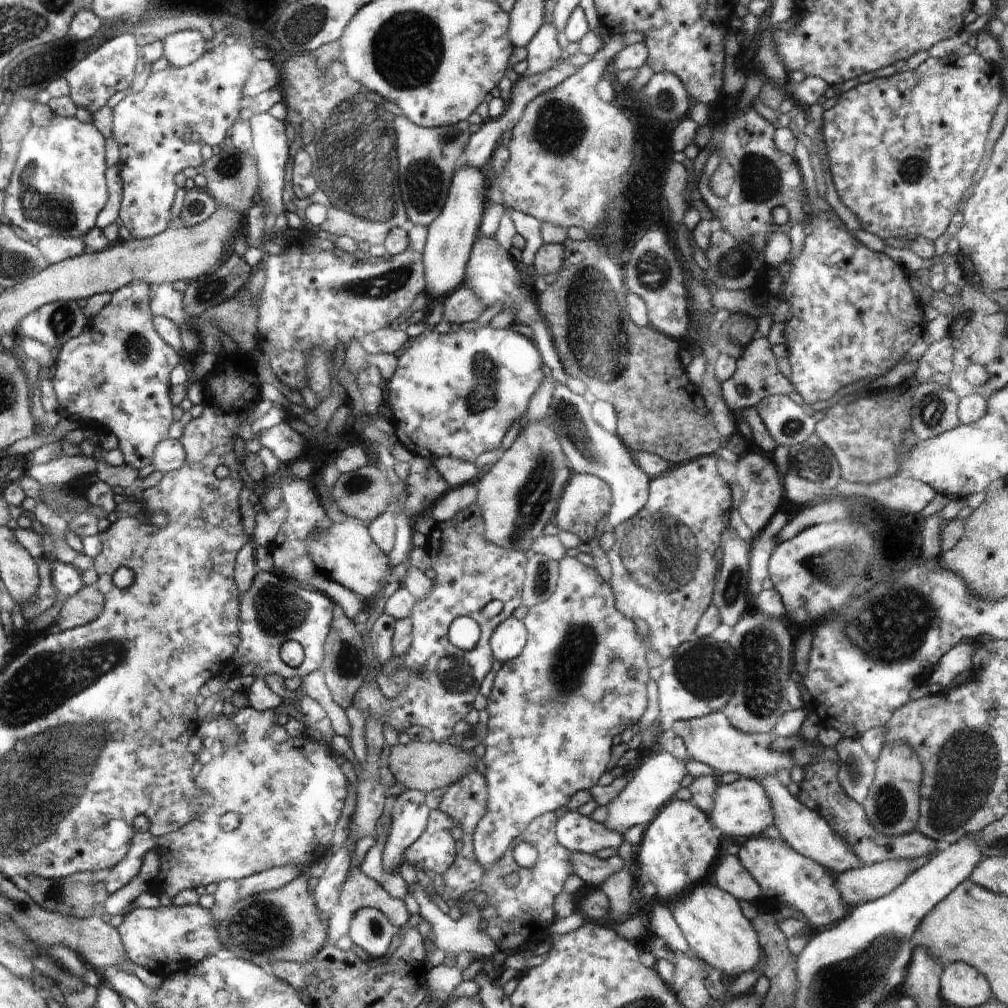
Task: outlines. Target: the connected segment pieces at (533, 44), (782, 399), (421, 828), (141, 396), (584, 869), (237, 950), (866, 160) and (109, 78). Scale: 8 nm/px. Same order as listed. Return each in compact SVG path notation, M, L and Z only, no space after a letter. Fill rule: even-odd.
M544 22L536 36L526 45L526 75L534 76L546 72L560 59L560 45L556 39L557 30L553 23Z
M788 395L765 396L756 406L764 426L770 436L775 440L775 446L791 446L802 444L812 433L815 432L815 422L812 416L802 408L802 405L791 400Z
M406 789L396 796L392 807L392 827L382 855L385 872L398 872L403 852L427 829L430 812L422 791Z
M138 281L137 283L130 283L129 285L123 286L121 289L116 290L112 293L112 299L108 304L102 308L100 313L92 318L92 328L94 330L106 330L106 332L82 332L71 338L68 342L65 342L60 348L60 356L58 360L55 360L56 364L56 378L54 378L54 390L58 390L58 408L64 412L66 418L78 418L78 423L84 426L86 422L98 422L103 424L106 431L112 432L116 438L118 438L118 447L120 452L124 456L124 462L135 468L137 471L142 473L142 468L148 468L148 464L152 462L152 454L155 454L157 448L154 446L160 446L160 443L168 438L168 426L172 424L172 401L170 398L170 384L168 384L168 378L170 378L170 372L172 368L180 362L178 358L178 351L172 348L161 335L156 334L157 330L154 330L154 322L152 320L152 314L150 314L149 302L151 301L150 294L148 293L149 284L144 281Z
M573 853L573 865L576 867L576 874L584 880L586 887L592 888L598 888L608 880L608 877L626 866L618 855L609 860L584 853Z
M310 873L298 875L278 890L247 896L230 908L230 916L217 926L217 937L225 951L221 954L248 959L268 968L272 961L305 963L326 944L326 922L320 914L315 893L310 892Z
M977 52L971 55L951 53L942 58L929 57L916 69L910 69L890 77L877 77L867 83L859 83L850 90L836 95L836 98L827 105L823 114L824 136L828 145L830 156L830 170L840 200L852 210L859 218L862 229L872 232L881 238L902 238L923 236L935 241L942 234L951 234L958 220L958 204L965 201L971 192L972 176L980 166L983 152L985 151L987 134L996 116L996 109L1003 99L1003 77L1000 66L987 63Z
M125 33L104 42L98 50L88 54L84 60L80 60L74 68L71 68L66 74L65 79L69 84L69 95L76 107L82 106L88 112L100 110L116 95L116 92L122 92L130 86L136 70L136 37Z

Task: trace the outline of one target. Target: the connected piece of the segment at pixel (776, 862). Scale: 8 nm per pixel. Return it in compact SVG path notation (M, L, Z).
M769 836L749 838L740 847L737 857L761 888L765 901L758 904L760 908L769 909L770 900L792 904L804 920L808 920L815 928L844 918L846 908L835 885L836 876L821 863L794 850L790 843L782 839L771 839Z

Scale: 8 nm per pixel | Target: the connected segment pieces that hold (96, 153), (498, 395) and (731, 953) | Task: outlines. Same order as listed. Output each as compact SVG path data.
M76 117L56 118L47 128L30 126L19 144L19 153L10 175L5 192L4 214L12 224L22 228L30 238L43 239L52 235L84 237L95 227L98 215L109 194L106 192L104 164L104 136L94 128L94 124L84 124Z
M490 326L482 327L480 330L468 331L458 330L458 332L450 331L448 333L436 333L432 329L426 329L425 332L417 337L410 339L407 343L402 355L397 358L397 367L392 375L392 379L388 381L388 402L392 410L394 411L394 434L398 441L408 448L408 450L414 450L416 456L420 458L426 458L428 462L436 460L436 458L452 457L460 458L460 460L468 460L468 462L476 462L476 458L488 450L496 450L502 442L502 438L506 436L508 428L526 412L526 408L529 408L528 402L532 398L532 394L536 392L536 388L542 384L542 360L540 360L538 354L538 348L532 340L528 340L524 334L518 334L518 332L512 332L512 328L494 329Z
M698 882L684 892L682 898L670 908L690 949L694 949L710 966L717 967L730 978L752 970L762 960L763 949L752 923L740 912L738 899L729 891L714 884Z

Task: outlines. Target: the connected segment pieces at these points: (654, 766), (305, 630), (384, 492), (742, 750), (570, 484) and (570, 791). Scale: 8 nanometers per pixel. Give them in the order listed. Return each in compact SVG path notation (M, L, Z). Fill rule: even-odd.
M660 750L644 761L643 764L636 764L630 782L627 782L619 796L606 806L607 819L603 822L604 826L623 836L633 826L648 826L663 806L671 800L674 793L681 788L680 781L687 774L685 764L686 762L679 762L673 758L670 753Z
M259 572L254 578L251 589L242 597L240 604L240 622L239 633L240 642L234 653L234 660L244 666L244 664L253 662L256 665L253 676L270 674L278 674L282 678L292 678L292 676L306 676L316 670L322 664L322 656L324 656L324 640L328 636L328 628L330 628L332 618L332 600L329 595L324 596L323 592L318 594L318 590L304 588L302 582L290 576L280 576L275 572ZM286 640L295 640L304 648L304 662L297 667L286 666L281 659L281 646Z
M370 463L361 469L341 473L332 486L332 498L346 516L368 525L370 520L386 513L392 500L392 486L382 470Z
M720 711L707 714L695 719L676 719L666 721L665 726L671 728L675 736L684 742L690 760L697 760L710 766L712 770L724 774L724 772L736 772L740 777L756 779L776 776L776 770L788 768L791 770L794 764L808 765L813 759L814 746L802 745L796 739L780 736L774 730L769 733L746 733L739 731Z
M574 472L565 486L560 508L552 521L560 531L574 533L582 543L588 543L595 538L598 521L612 508L612 502L612 490L604 479L594 474Z
M565 555L558 562L559 577L557 585L544 602L530 607L528 614L523 618L527 630L527 641L524 650L508 662L501 663L500 670L496 673L492 691L487 700L485 708L489 714L487 725L488 735L483 741L486 752L483 761L486 765L485 779L488 783L489 809L484 817L477 822L477 832L474 833L474 850L477 851L478 862L488 871L490 866L501 861L506 849L516 841L516 839L529 828L530 824L541 814L554 812L557 809L566 810L569 802L582 791L596 786L598 778L608 770L610 756L612 756L612 740L616 734L624 732L626 728L634 728L634 724L639 724L646 706L648 706L648 696L646 696L646 684L648 684L648 664L646 664L646 646L638 638L636 628L631 620L626 620L625 615L616 607L616 595L612 594L610 586L602 580L601 574L596 569L584 566L576 557ZM630 668L636 670L636 674L630 676Z

